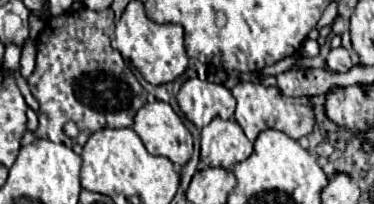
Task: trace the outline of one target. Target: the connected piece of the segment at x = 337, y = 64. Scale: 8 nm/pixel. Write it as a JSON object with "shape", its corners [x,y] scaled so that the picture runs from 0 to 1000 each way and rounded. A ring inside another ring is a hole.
{"shape":[[[888,235],[877,255],[877,284],[872,284],[872,314],[888,353],[930,353],[941,333],[941,284],[936,284],[936,255],[925,235]]]}

